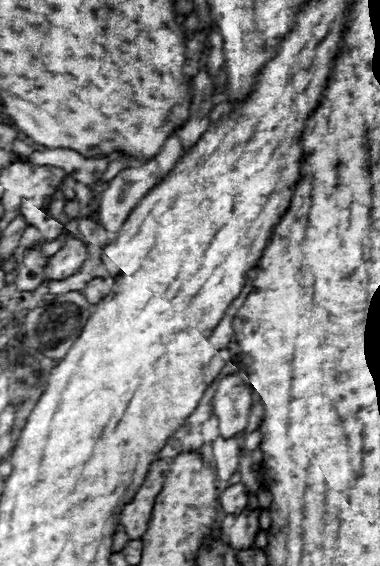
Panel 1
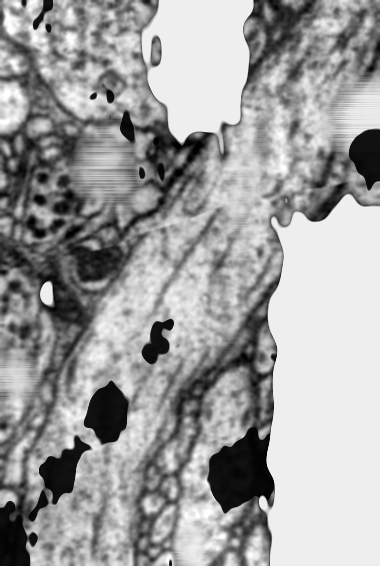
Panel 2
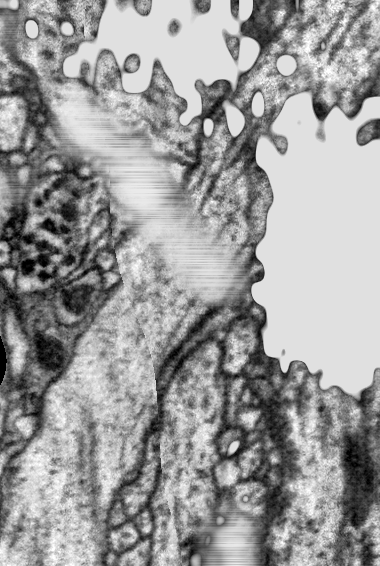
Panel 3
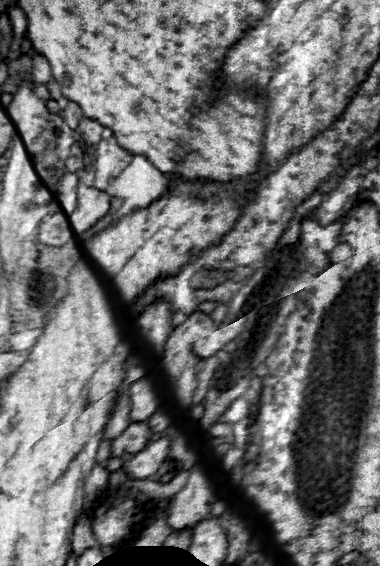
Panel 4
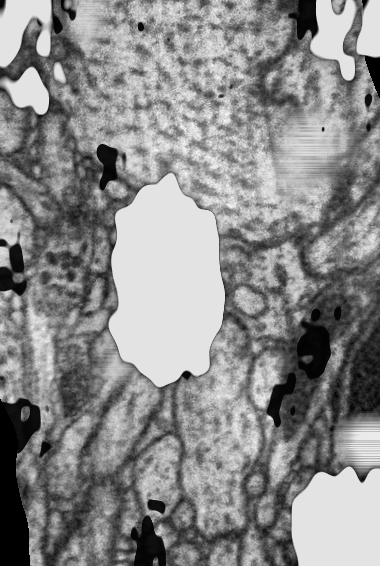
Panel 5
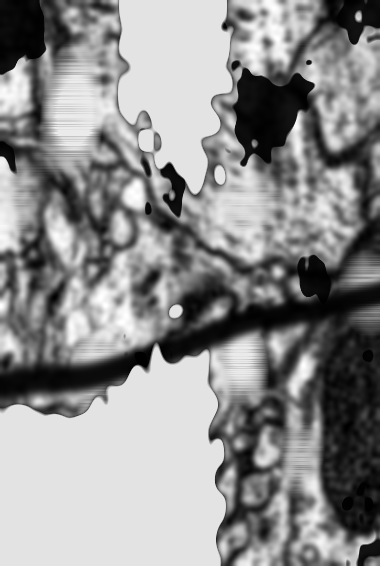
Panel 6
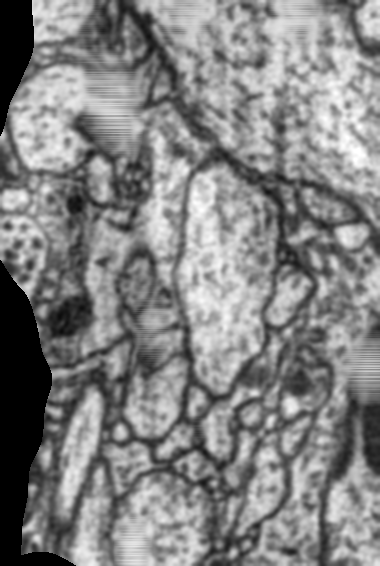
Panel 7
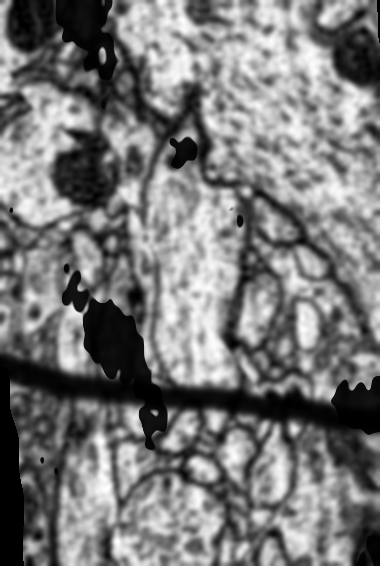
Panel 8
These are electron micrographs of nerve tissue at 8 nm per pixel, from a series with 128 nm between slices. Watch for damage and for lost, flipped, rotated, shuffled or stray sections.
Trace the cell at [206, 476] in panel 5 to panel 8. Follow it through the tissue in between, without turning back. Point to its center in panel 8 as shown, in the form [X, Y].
[195, 235]

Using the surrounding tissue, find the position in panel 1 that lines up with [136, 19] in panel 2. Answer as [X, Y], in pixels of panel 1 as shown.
[98, 52]

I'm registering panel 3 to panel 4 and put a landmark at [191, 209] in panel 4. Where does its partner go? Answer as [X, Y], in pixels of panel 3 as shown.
[225, 212]

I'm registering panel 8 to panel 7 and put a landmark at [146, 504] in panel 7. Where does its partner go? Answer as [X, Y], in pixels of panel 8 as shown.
[147, 518]

